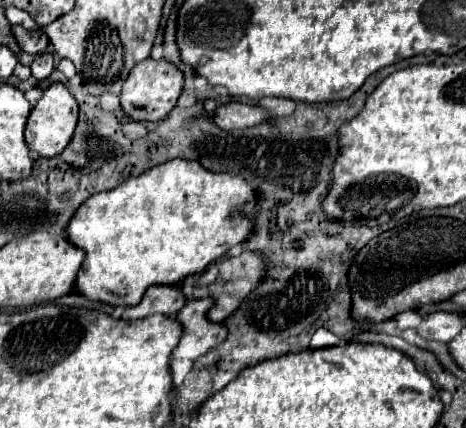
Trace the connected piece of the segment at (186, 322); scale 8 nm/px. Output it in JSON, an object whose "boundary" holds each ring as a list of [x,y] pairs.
{"boundary":[[[199,298],[199,300],[187,300],[187,304],[177,312],[183,336],[179,338],[179,344],[175,346],[171,358],[197,360],[207,350],[219,346],[227,338],[227,328],[207,318],[209,308],[211,298]]]}

